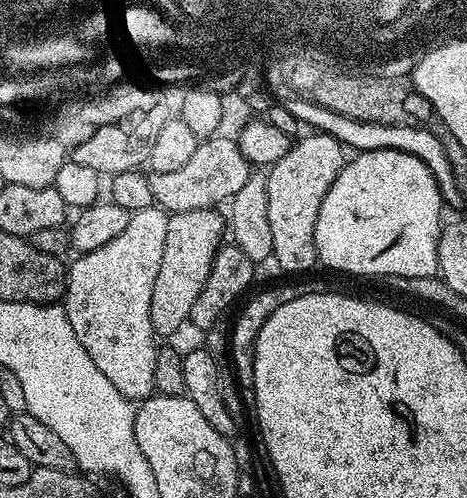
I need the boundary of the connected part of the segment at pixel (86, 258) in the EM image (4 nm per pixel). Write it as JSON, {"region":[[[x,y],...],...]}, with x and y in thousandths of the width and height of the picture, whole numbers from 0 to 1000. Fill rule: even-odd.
{"region":[[[330,410],[319,418],[291,422],[283,428],[274,454],[246,480],[233,482],[233,490],[208,498],[208,506],[167,512],[158,520],[163,526],[143,534],[143,576],[131,600],[135,627],[143,633],[148,651],[156,651],[156,667],[165,675],[165,683],[173,683],[173,699],[182,699],[182,707],[191,707],[191,723],[199,723],[199,731],[208,731],[210,743],[225,753],[225,763],[242,769],[242,779],[251,779],[251,787],[259,787],[259,795],[283,803],[325,797],[332,783],[328,771],[328,723],[336,701],[336,673],[319,643],[319,602],[328,594],[328,562],[336,562],[336,544],[345,538],[345,506],[353,506],[353,458],[358,456],[360,436],[358,424]]]}

